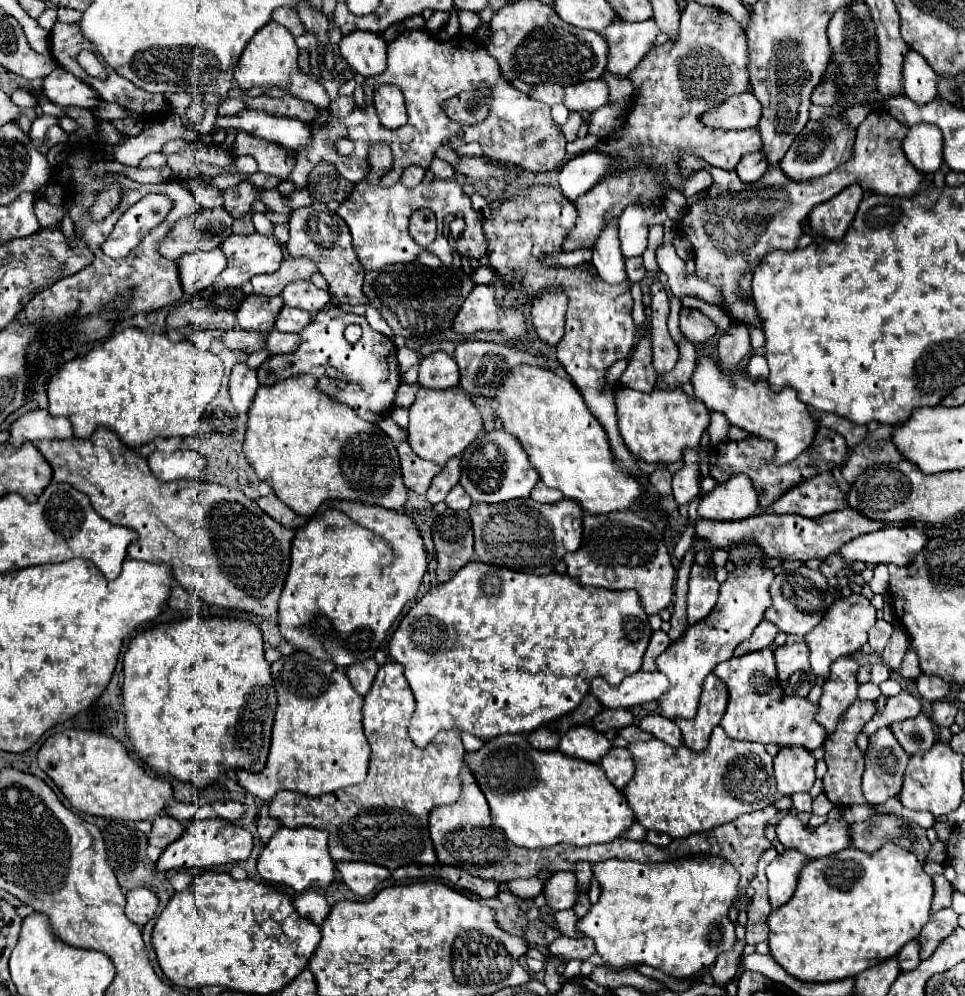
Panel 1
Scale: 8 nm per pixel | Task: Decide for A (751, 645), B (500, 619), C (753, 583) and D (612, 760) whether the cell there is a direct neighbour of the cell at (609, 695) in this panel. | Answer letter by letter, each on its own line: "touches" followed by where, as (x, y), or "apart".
A: apart
B: touches (609, 682)
C: touches (668, 683)
D: apart

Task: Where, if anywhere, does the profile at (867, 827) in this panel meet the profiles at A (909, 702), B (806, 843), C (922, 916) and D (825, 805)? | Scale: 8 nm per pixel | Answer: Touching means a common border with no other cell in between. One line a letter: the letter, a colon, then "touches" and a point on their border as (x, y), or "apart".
A: apart
B: touches (850, 835)
C: touches (885, 844)
D: apart

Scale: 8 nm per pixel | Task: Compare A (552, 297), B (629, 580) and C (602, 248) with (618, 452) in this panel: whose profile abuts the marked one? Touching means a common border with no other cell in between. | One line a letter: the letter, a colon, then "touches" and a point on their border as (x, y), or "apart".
A: touches (565, 310)
B: touches (647, 517)
C: touches (605, 280)

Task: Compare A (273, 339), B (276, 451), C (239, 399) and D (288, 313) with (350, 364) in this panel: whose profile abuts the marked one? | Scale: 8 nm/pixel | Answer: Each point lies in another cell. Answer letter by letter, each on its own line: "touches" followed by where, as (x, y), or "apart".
A: touches (292, 351)
B: touches (324, 394)
C: touches (257, 377)
D: touches (307, 324)

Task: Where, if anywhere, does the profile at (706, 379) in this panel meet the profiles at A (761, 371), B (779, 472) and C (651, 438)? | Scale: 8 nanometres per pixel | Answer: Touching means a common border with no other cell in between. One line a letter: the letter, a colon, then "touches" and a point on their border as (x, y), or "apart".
A: touches (753, 380)
B: touches (773, 448)
C: touches (703, 403)

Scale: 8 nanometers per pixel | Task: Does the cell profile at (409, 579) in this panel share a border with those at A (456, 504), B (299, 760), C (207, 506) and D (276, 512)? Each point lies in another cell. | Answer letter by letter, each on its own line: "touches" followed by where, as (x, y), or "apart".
A: apart
B: touches (320, 659)
C: touches (286, 574)
D: touches (302, 526)

